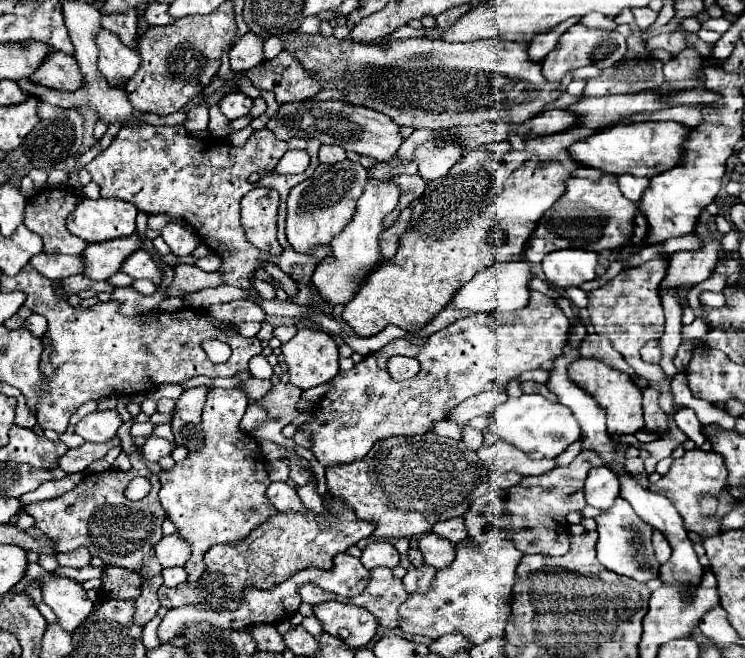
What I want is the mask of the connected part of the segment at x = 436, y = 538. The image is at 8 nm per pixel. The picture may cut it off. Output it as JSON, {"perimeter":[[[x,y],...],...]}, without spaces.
{"perimeter":[[[427,532],[419,538],[419,550],[423,552],[423,560],[437,570],[449,566],[455,558],[455,544],[435,532]]]}

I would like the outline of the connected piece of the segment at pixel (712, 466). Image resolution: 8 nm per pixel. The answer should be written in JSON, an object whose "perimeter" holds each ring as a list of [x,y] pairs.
{"perimeter":[[[687,450],[683,458],[677,458],[673,464],[671,464],[671,470],[661,476],[659,482],[655,484],[649,484],[647,488],[669,498],[673,502],[673,506],[677,508],[677,512],[681,514],[683,518],[683,526],[685,530],[693,530],[697,532],[701,538],[707,538],[707,536],[713,536],[720,531],[721,524],[717,517],[703,518],[701,516],[701,510],[699,510],[699,500],[697,496],[699,494],[713,494],[717,496],[727,484],[727,470],[725,470],[725,462],[721,458],[721,454],[717,452],[703,452],[703,450]]]}

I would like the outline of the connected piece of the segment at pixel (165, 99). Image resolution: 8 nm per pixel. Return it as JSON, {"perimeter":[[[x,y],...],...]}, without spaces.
{"perimeter":[[[233,2],[221,4],[207,16],[185,16],[169,26],[153,26],[139,38],[141,66],[125,84],[127,98],[135,110],[159,116],[181,110],[217,74],[223,50],[229,48],[237,32]]]}

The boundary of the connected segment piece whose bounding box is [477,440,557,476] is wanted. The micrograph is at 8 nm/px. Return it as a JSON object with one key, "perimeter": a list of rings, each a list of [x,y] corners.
{"perimeter":[[[497,440],[491,446],[481,446],[477,456],[491,472],[517,472],[521,476],[539,476],[557,466],[555,460],[531,460],[521,450]]]}

